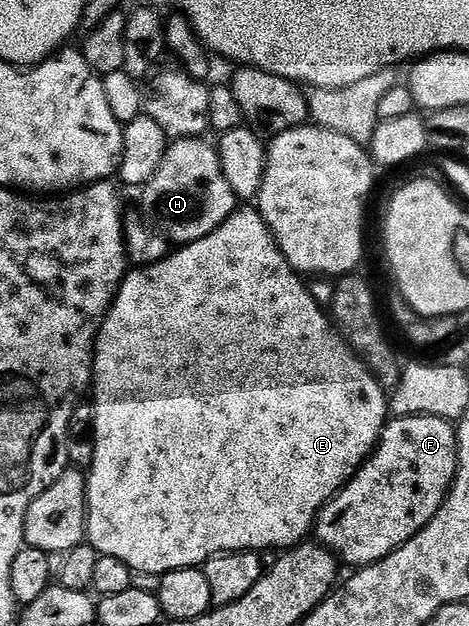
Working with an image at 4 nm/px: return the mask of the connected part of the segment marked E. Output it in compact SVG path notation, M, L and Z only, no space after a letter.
M244 205L232 212L232 216L214 233L202 237L193 243L185 243L179 249L173 250L162 261L158 261L149 267L136 267L129 270L120 283L120 288L116 294L116 300L108 311L104 319L104 324L100 327L100 332L96 338L96 352L92 358L92 388L90 391L90 406L92 409L92 434L95 438L94 457L92 466L87 472L88 480L88 533L87 542L101 555L118 557L128 566L133 573L140 571L144 575L159 577L168 571L177 571L187 567L200 567L213 559L216 555L227 555L229 551L259 551L269 553L275 547L279 549L291 549L307 540L313 534L316 525L316 516L320 510L332 500L337 491L356 475L356 470L362 466L372 454L377 443L380 442L380 435L384 431L384 426L388 424L390 418L390 395L386 388L372 376L370 370L360 359L360 356L348 346L344 336L336 330L329 312L314 301L314 297L308 292L308 283L289 265L286 257L280 251L280 246L276 244L276 238L272 236L272 231L264 223L259 210L252 205Z

